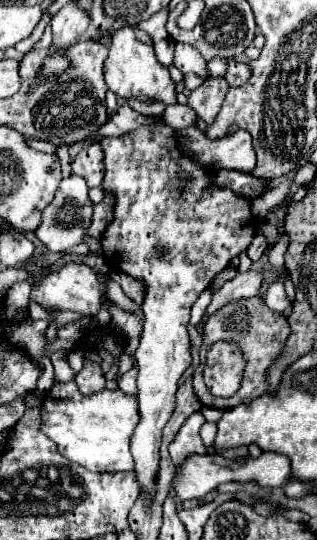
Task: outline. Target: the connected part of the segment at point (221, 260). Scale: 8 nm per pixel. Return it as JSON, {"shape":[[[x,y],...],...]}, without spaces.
{"shape":[[[156,123],[154,127],[140,127],[124,137],[104,137],[100,143],[104,149],[106,165],[102,189],[110,191],[116,197],[114,219],[102,237],[104,257],[114,261],[124,273],[146,283],[146,297],[142,303],[144,331],[136,349],[140,421],[132,435],[132,457],[140,491],[148,493],[148,499],[144,501],[144,507],[148,509],[152,505],[156,489],[162,429],[174,413],[174,395],[178,381],[190,367],[190,337],[186,329],[190,321],[190,307],[210,285],[210,281],[230,265],[232,257],[236,257],[250,245],[254,235],[254,217],[250,213],[248,199],[238,197],[230,189],[212,185],[206,169],[202,169],[196,161],[192,161],[178,149],[174,129],[170,129],[168,125]]]}

